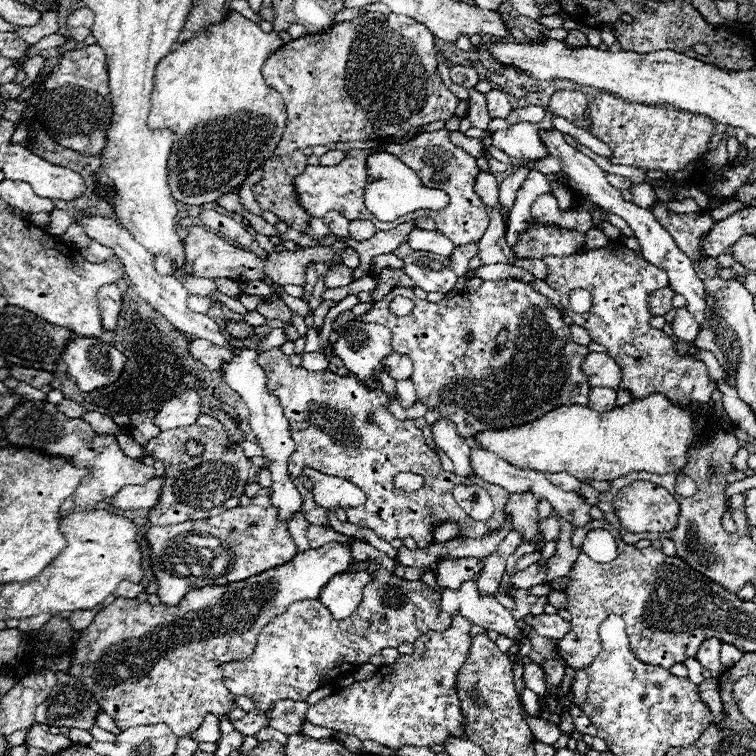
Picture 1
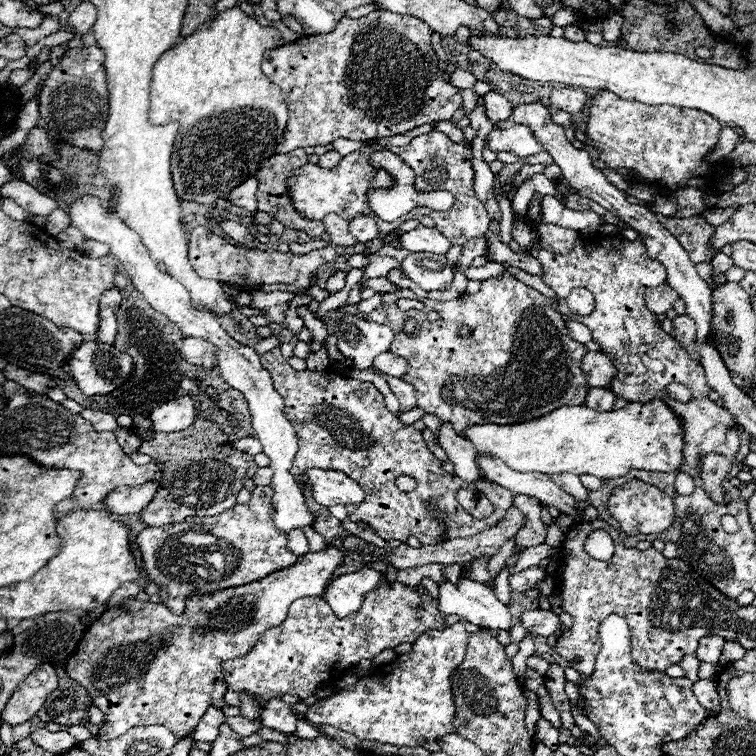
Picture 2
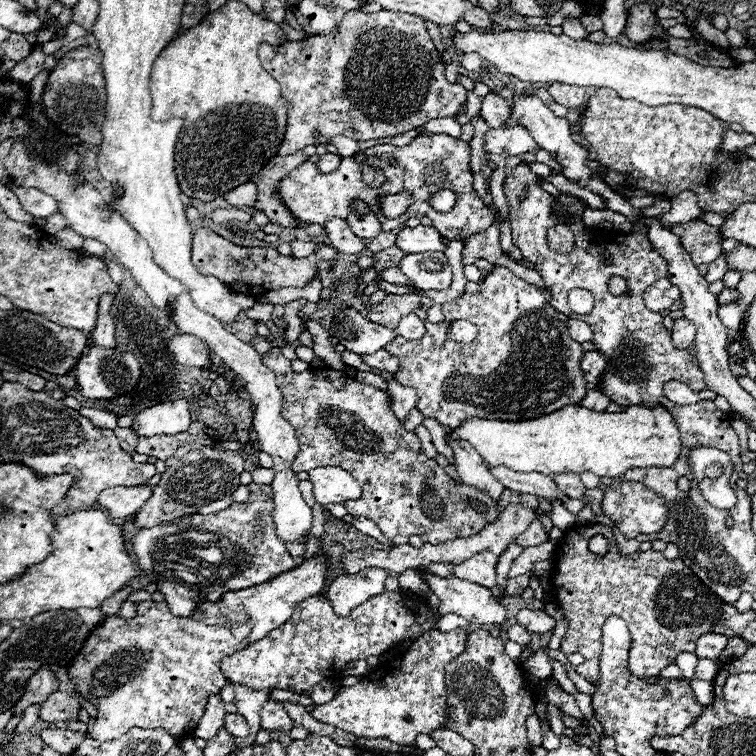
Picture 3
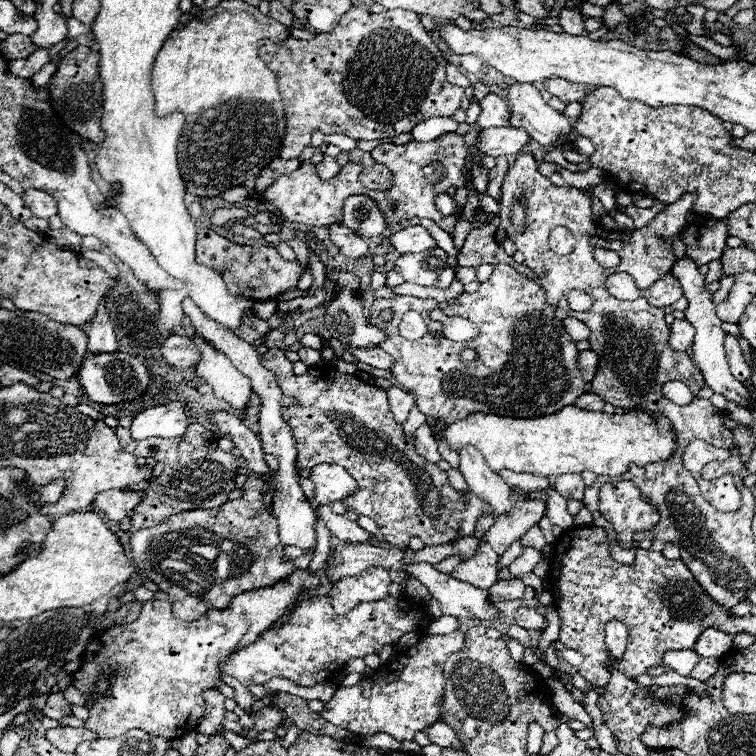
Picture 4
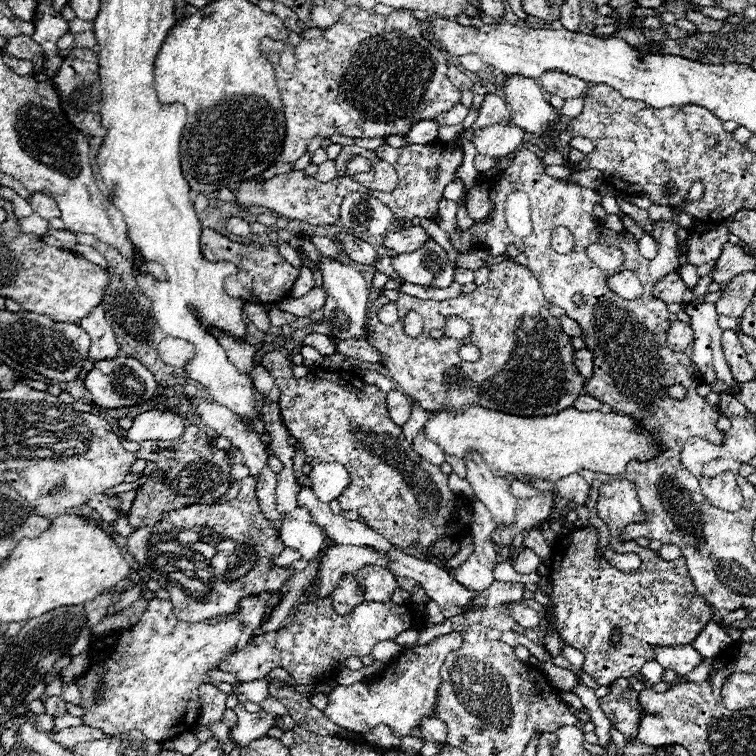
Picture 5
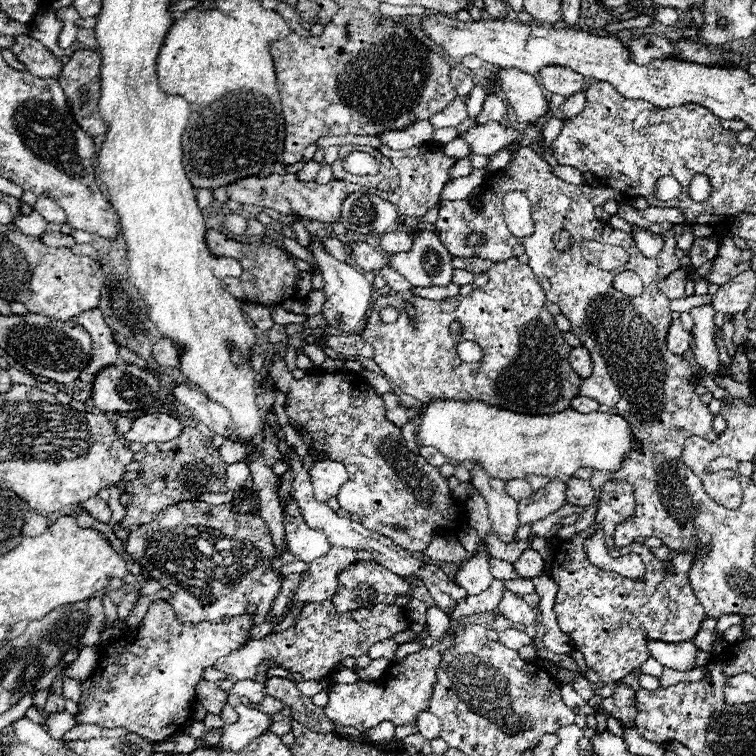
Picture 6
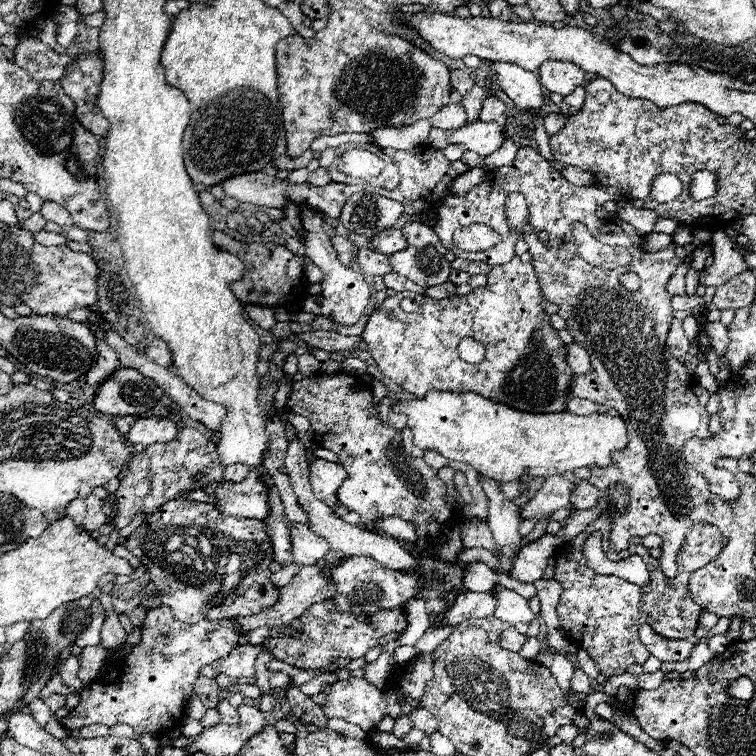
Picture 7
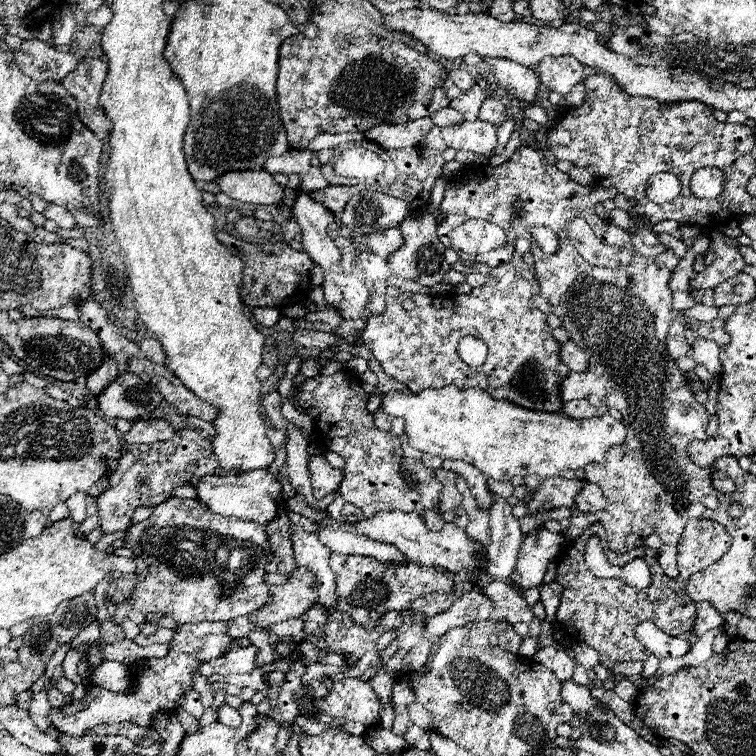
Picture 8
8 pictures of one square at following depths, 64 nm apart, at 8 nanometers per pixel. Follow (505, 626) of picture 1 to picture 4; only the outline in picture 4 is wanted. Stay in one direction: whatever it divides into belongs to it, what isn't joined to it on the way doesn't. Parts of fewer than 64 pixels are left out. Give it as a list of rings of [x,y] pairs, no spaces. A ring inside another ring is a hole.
[[[426,562],[410,564],[404,570],[430,590],[430,594],[440,602],[442,614],[470,620],[494,620],[500,614],[498,608],[488,602],[486,590],[456,580],[450,574],[440,574]]]

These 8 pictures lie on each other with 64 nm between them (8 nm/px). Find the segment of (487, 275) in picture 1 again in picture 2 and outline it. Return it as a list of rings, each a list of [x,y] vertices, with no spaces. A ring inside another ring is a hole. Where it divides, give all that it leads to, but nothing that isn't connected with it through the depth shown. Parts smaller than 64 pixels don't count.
[[[488,262],[488,264],[480,266],[480,268],[470,266],[470,268],[466,270],[466,278],[468,278],[468,280],[488,280],[488,278],[500,278],[504,272],[506,272],[506,268],[504,268],[502,264]]]

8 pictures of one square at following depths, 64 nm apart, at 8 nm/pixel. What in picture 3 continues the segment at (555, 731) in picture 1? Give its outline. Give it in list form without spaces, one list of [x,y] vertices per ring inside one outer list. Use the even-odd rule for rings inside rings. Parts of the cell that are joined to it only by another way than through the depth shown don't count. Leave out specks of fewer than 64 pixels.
[[[540,718],[540,722],[542,722],[542,738],[544,738],[542,746],[546,750],[556,750],[560,746],[560,738],[552,732],[552,728],[550,728],[550,724],[548,724],[546,718]]]

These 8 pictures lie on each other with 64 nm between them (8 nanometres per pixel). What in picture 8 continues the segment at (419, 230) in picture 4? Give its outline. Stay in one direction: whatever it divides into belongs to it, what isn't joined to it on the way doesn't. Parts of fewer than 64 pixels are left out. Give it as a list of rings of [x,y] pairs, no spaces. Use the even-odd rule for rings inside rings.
[[[396,228],[396,230],[380,230],[376,234],[370,234],[370,236],[364,238],[364,242],[368,244],[372,254],[388,258],[394,250],[398,250],[402,246],[404,238],[402,238],[400,230]]]

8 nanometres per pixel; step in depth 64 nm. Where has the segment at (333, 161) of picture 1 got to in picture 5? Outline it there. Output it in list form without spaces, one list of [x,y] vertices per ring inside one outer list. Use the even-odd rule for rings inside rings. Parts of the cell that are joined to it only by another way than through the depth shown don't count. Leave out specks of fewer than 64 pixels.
[[[332,160],[322,162],[322,164],[320,164],[320,170],[316,172],[316,180],[320,180],[320,182],[330,182],[330,180],[336,178],[336,176],[338,176],[338,172],[336,172],[336,162],[332,162]]]

